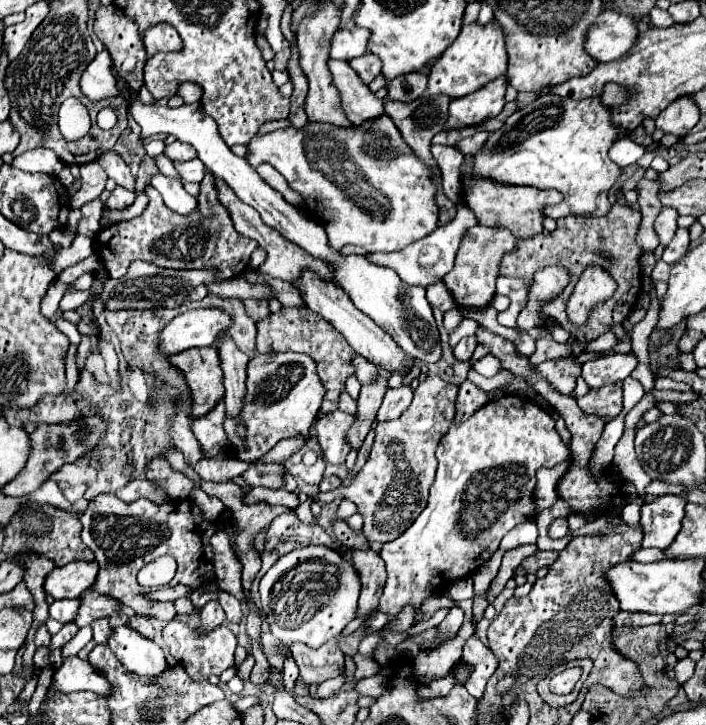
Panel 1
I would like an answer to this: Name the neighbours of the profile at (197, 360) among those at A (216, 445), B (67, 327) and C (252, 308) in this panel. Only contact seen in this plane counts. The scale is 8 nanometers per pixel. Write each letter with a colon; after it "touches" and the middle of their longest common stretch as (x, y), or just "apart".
A: touches (209, 410)
B: apart
C: apart

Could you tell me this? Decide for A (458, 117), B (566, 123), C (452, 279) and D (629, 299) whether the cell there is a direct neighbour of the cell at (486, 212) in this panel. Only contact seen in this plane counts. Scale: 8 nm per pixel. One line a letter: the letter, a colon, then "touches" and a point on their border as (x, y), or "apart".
A: apart
B: touches (519, 185)
C: touches (510, 231)
D: touches (530, 237)

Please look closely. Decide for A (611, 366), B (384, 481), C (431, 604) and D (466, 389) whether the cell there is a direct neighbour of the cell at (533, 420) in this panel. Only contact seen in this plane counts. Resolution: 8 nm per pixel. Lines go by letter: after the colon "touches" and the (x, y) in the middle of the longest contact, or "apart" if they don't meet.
A: apart
B: touches (415, 518)
C: touches (423, 603)
D: touches (471, 414)

